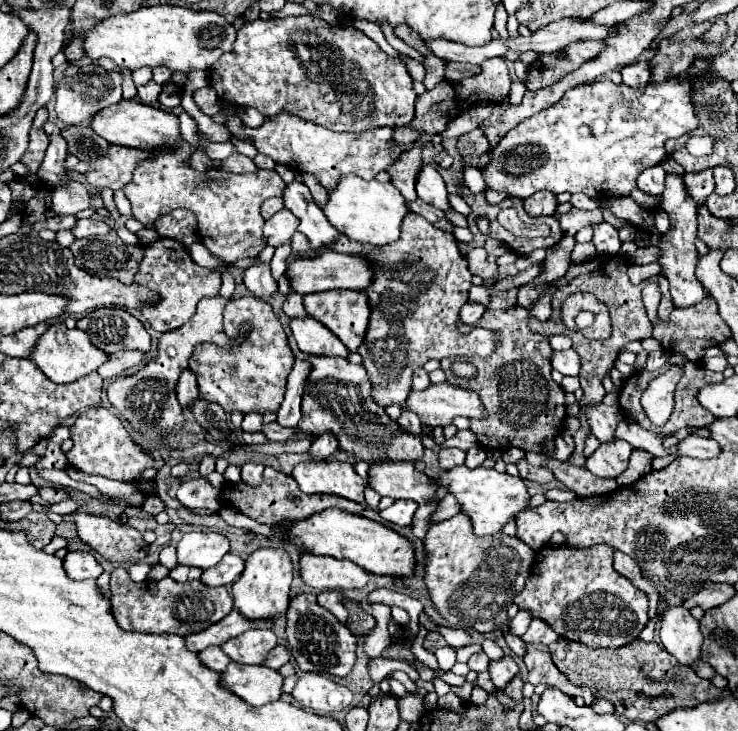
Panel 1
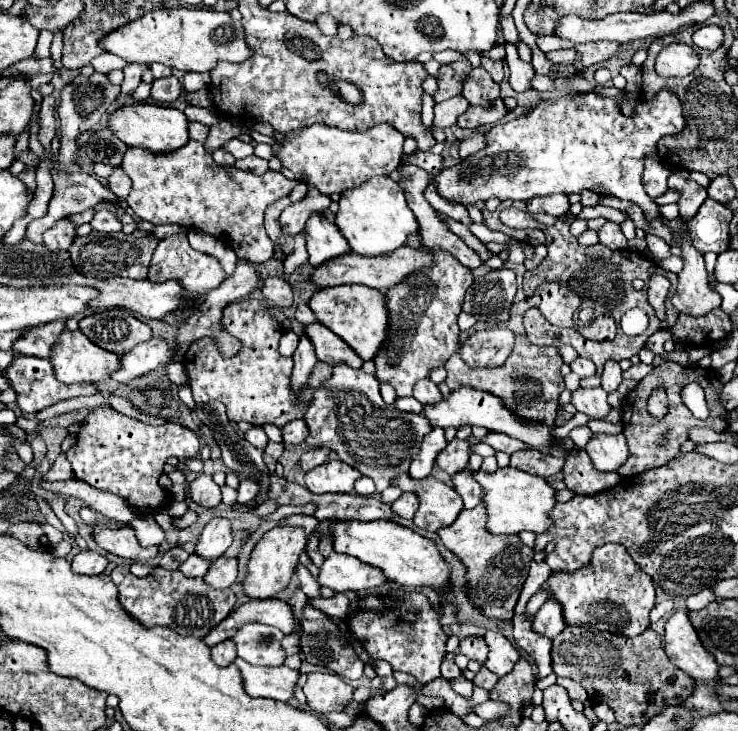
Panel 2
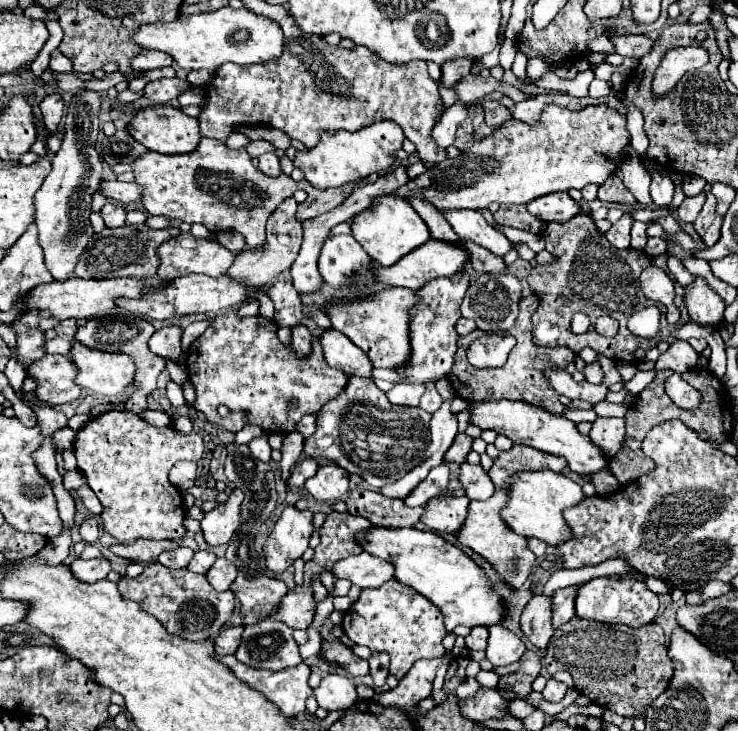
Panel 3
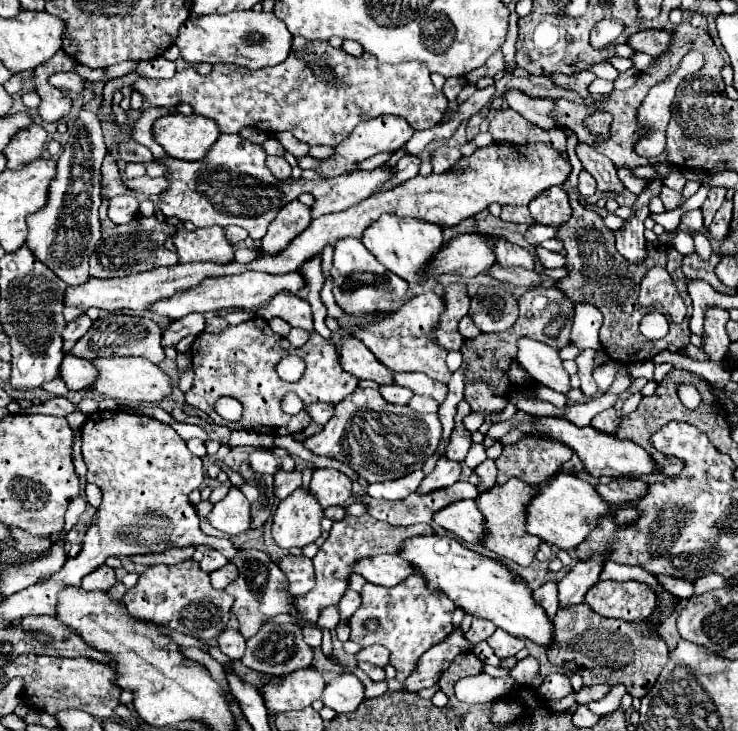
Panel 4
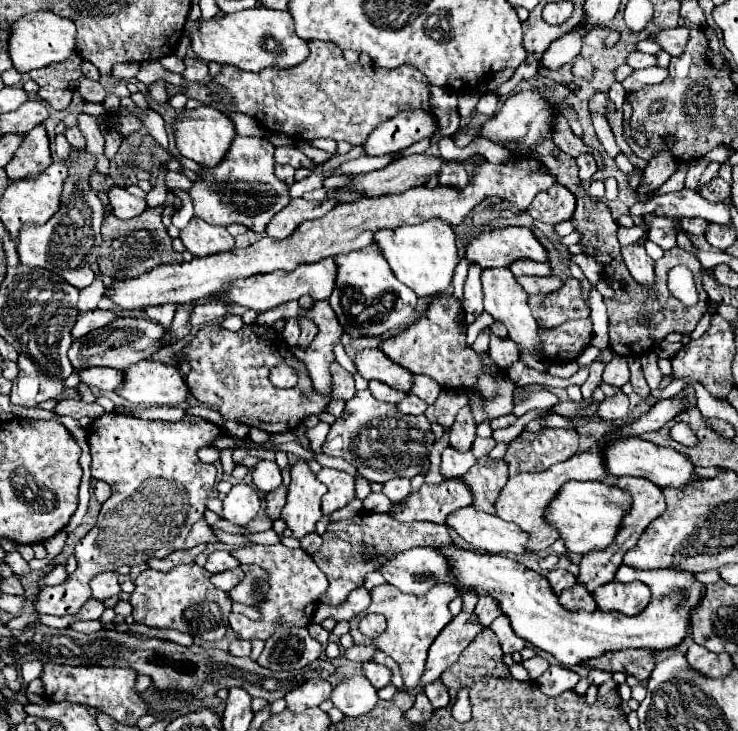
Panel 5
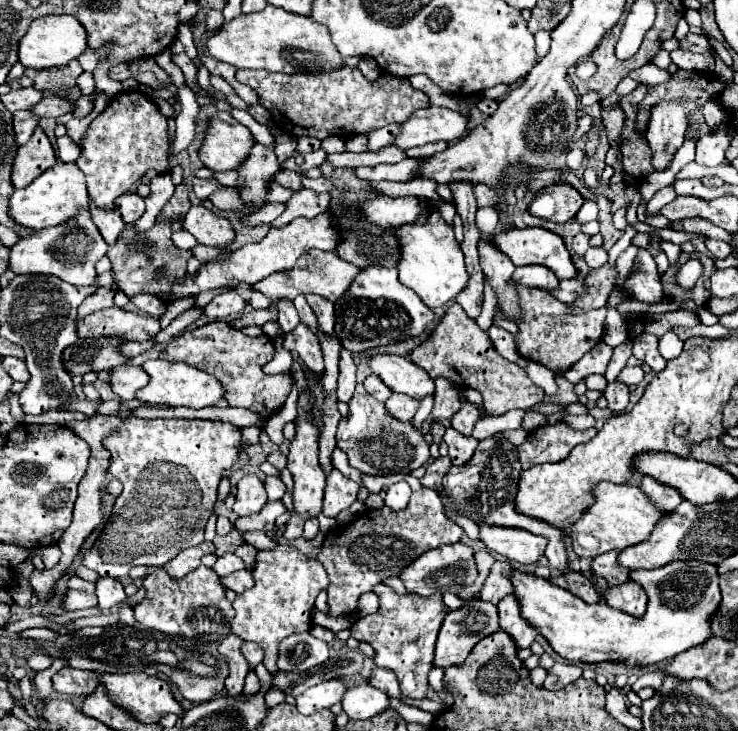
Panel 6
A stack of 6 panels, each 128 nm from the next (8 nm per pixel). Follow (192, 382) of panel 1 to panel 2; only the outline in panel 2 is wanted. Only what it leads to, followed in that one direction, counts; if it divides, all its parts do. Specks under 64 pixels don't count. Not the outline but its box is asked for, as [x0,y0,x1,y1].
[168,362,188,388]

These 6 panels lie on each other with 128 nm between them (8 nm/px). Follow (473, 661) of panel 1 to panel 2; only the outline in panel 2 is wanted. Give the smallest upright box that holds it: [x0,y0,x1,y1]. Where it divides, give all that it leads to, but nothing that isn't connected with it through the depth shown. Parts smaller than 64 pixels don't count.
[458,636,488,664]

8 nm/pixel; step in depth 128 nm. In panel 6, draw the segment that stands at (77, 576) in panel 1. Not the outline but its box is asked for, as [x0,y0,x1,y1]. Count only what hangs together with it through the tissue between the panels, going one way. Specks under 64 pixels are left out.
[96,576,126,610]

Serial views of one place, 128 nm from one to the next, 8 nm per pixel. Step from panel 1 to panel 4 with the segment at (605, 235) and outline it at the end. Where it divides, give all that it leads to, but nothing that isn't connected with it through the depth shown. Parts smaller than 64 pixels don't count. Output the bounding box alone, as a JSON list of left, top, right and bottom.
[614,180,660,262]

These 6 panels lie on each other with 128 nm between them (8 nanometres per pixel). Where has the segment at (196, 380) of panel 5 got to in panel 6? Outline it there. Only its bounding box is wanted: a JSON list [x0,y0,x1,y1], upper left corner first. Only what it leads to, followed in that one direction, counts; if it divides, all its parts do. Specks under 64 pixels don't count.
[160,322,294,418]

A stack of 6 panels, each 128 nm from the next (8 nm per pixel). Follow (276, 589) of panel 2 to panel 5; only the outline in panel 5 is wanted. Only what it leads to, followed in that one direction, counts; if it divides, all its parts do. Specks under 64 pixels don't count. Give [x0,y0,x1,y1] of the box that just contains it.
[280,460,326,538]

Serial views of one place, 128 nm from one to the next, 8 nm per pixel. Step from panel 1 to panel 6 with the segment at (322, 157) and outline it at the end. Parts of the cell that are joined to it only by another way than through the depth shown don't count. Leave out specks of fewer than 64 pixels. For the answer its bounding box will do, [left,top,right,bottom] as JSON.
[394,106,468,150]

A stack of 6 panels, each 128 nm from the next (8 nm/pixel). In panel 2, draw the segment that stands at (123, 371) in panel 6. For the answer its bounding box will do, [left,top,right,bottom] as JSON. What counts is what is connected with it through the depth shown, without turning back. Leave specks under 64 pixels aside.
[2,356,72,414]

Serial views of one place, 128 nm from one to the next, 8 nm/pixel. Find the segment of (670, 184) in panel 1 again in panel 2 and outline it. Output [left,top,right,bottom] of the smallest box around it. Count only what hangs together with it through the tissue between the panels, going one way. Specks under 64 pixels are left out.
[672,220,722,316]

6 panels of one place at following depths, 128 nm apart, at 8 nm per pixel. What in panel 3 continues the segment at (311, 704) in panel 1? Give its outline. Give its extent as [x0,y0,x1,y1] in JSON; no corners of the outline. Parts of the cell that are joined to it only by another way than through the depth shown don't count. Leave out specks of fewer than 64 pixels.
[314,674,356,712]

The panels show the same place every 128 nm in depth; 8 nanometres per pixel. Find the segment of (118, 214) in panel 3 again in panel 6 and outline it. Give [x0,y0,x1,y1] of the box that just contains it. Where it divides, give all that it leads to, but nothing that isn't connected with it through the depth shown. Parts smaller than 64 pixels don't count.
[116,194,144,224]

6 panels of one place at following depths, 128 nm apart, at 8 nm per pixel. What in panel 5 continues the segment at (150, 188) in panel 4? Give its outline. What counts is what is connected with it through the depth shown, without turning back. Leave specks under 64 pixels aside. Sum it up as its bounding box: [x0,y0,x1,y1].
[164,172,192,192]

